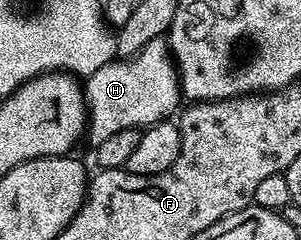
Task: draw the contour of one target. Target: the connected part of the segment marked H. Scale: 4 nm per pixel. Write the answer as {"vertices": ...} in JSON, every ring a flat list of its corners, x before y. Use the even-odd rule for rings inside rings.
{"vertices":[[165,39,148,42,148,46,144,46,144,50,140,50,135,56,109,60,104,66,100,66,100,70,96,70,96,74,85,77,84,91,88,113,88,140,90,136,91,145,104,142,104,138,109,138,119,130,145,130,152,124,173,117,184,100,182,88,178,84,178,65,170,55,170,46]]}

